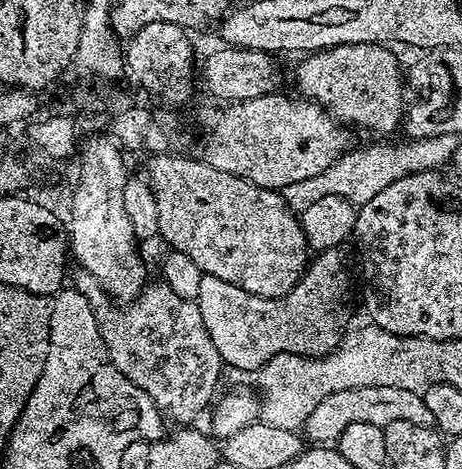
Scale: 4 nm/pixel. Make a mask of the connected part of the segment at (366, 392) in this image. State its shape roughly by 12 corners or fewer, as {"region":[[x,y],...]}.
{"region":[[339,390],[309,408],[303,432],[333,446],[354,422],[433,428],[422,393]]}

